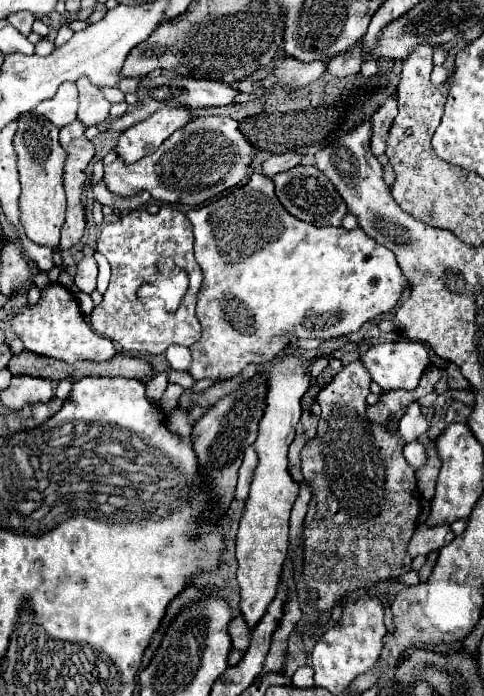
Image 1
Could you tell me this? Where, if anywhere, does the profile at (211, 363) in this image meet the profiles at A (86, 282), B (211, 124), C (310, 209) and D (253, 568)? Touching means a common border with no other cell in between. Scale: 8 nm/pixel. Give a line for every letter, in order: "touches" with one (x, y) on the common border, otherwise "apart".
A: apart
B: touches (202, 203)
C: touches (296, 216)
D: touches (289, 339)

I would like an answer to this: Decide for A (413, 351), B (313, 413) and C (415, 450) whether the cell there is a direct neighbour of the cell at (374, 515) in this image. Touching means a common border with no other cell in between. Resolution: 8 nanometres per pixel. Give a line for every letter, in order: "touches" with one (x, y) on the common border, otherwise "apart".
A: touches (366, 369)
B: touches (319, 413)
C: touches (406, 458)

